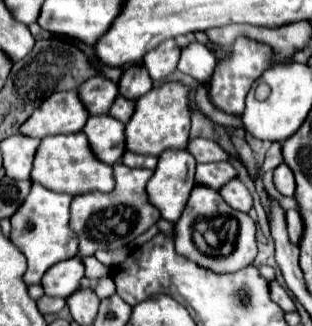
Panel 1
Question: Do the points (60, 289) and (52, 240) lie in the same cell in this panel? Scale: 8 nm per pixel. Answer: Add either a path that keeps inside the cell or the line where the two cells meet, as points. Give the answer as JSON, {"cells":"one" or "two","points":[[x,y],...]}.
{"cells":"two","points":[[41,284],[47,269],[56,265],[59,261],[78,256]]}

